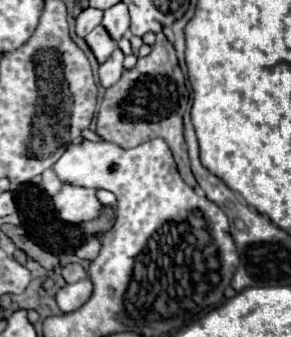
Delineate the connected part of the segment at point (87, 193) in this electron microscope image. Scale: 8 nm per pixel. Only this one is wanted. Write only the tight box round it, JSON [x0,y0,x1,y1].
[53,183,103,223]

